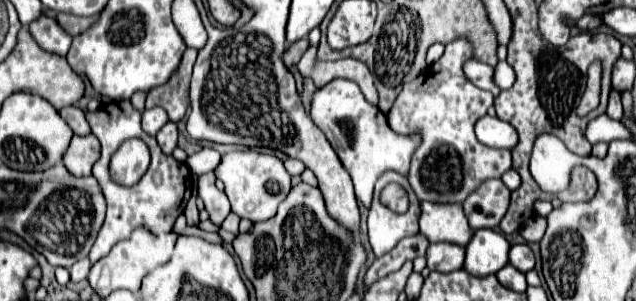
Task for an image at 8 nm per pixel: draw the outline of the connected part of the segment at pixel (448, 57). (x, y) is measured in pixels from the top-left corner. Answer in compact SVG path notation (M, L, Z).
M457 39L445 47L439 61L429 65L415 81L405 83L387 113L389 127L399 135L419 135L421 145L411 157L409 183L423 201L461 203L485 177L501 177L511 169L511 151L493 149L477 141L473 125L493 105L489 91L477 89L463 73L463 63L473 57L469 41Z

